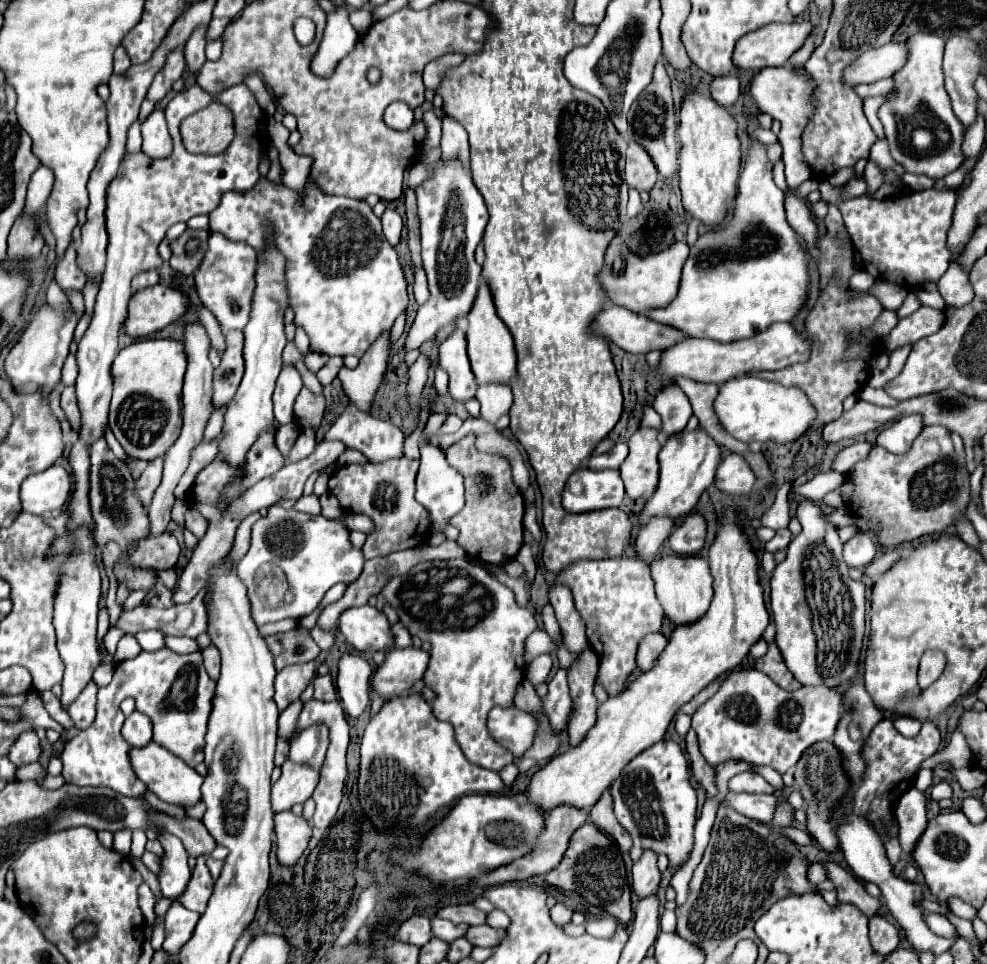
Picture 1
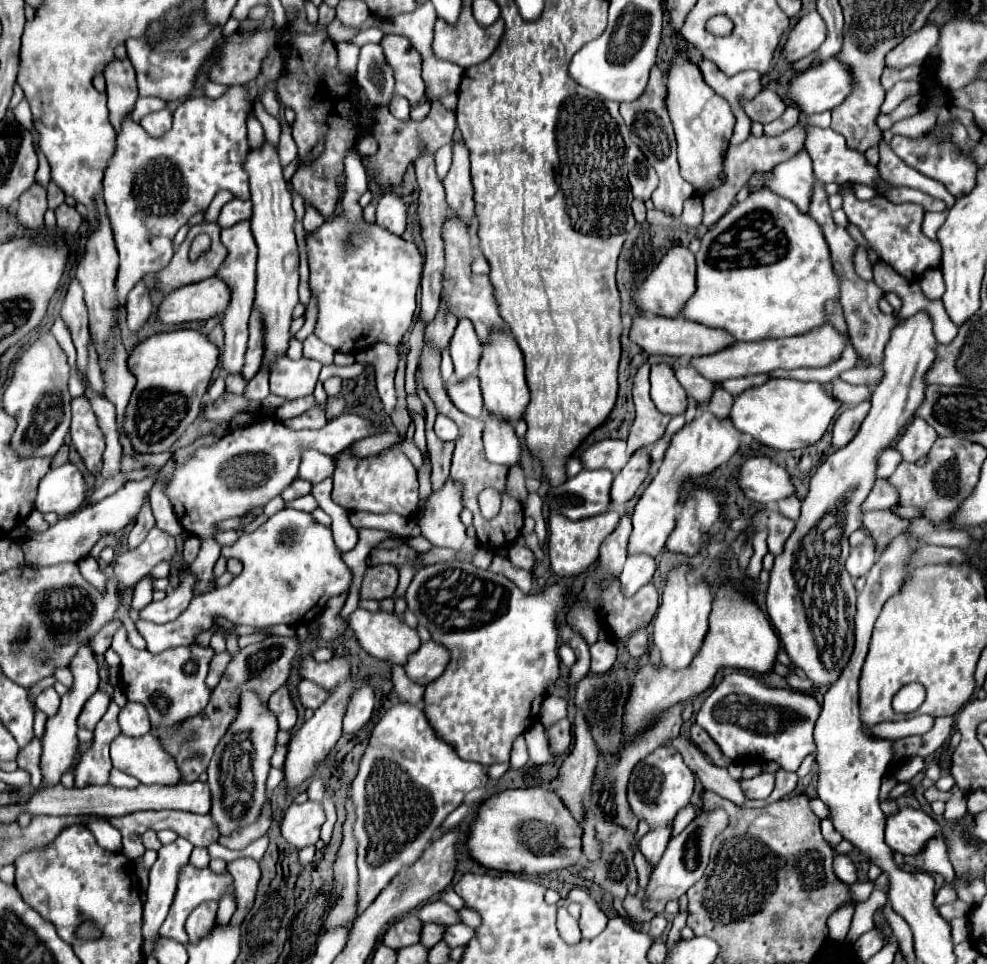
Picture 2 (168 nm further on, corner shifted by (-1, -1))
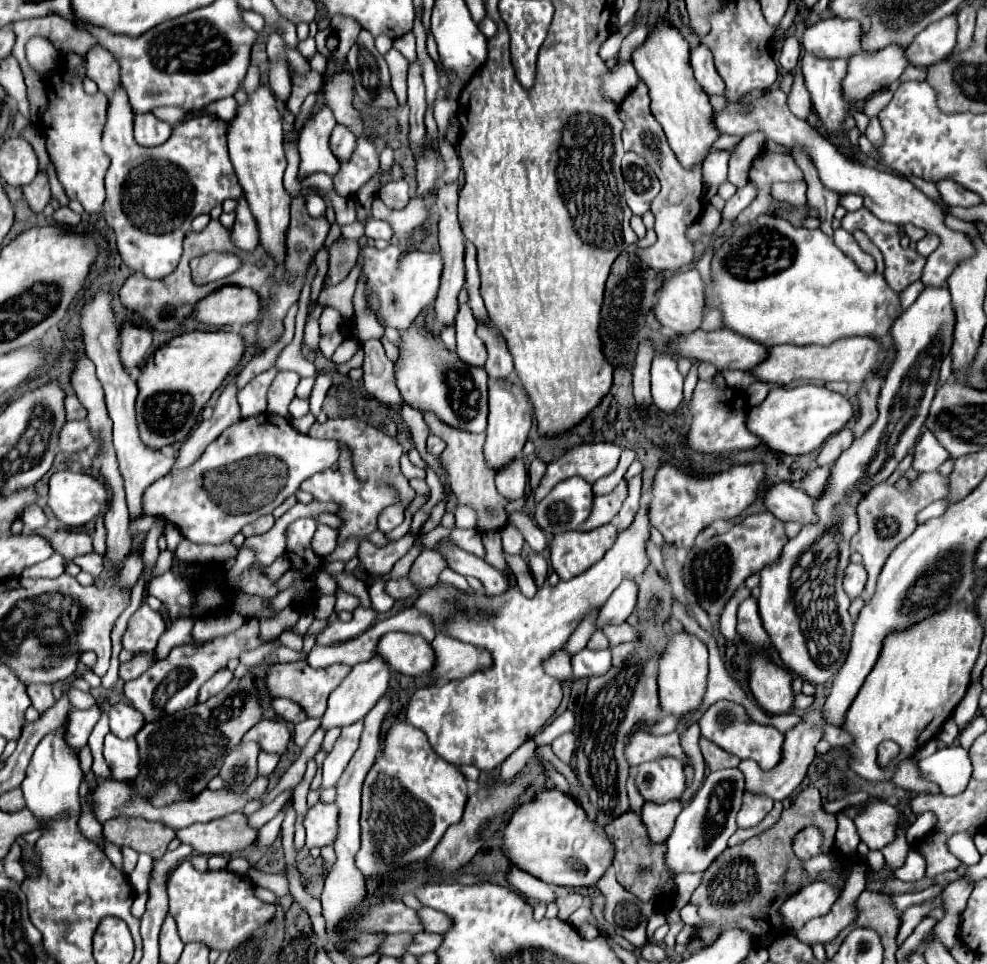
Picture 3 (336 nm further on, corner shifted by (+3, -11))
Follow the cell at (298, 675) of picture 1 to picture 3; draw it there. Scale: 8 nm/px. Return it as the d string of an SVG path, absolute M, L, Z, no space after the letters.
M261 720L243 736L243 740L255 740L261 744L261 750L275 754L283 754L287 750L289 738L291 734L287 726L279 720Z

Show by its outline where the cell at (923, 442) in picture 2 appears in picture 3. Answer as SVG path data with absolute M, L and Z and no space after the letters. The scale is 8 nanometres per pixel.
M925 430L915 448L913 448L913 464L911 468L917 472L933 472L939 468L939 464L943 464L949 458L947 450L937 442L937 438Z

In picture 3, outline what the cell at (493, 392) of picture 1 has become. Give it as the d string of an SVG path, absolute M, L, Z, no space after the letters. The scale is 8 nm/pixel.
M517 458L513 464L509 464L509 468L501 468L501 472L495 472L495 486L507 500L521 498L527 486L527 470L523 466L523 460Z

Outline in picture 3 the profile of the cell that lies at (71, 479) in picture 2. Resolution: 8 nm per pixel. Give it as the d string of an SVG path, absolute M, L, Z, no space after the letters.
M61 470L55 472L49 480L49 500L47 506L51 508L53 516L57 518L57 522L61 526L69 526L69 528L77 528L87 524L89 520L97 518L99 514L105 512L107 508L107 500L109 500L109 490L105 488L105 484L87 474L87 472L71 472L71 470Z

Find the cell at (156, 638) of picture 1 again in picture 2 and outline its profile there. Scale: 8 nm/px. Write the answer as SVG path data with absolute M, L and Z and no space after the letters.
M291 508L277 512L265 524L261 524L255 532L241 534L233 546L223 546L221 554L225 558L239 558L243 562L241 576L237 576L229 586L223 586L205 596L193 598L189 608L173 622L167 622L161 626L151 624L151 622L141 622L141 620L135 622L139 634L147 642L147 650L151 654L165 652L173 646L193 644L201 632L205 632L213 626L215 616L223 616L235 624L247 624L253 628L267 628L267 626L275 626L275 624L287 624L287 626L307 624L323 612L323 606L331 596L337 596L337 594L349 590L351 580L353 580L351 570L341 560L341 552L337 550L337 546L333 542L331 530L327 526L321 526L319 522L315 522L315 518L311 514L301 512L301 510L291 510Z

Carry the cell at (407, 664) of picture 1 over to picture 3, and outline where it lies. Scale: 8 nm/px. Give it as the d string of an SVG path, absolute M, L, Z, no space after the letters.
M437 634L431 642L435 652L435 664L431 668L431 678L435 682L451 682L469 676L479 668L487 668L491 664L489 652L475 648L471 644L459 642L451 636Z

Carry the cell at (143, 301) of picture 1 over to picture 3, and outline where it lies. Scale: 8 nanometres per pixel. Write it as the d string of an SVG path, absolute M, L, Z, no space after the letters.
M223 286L215 292L211 292L209 296L205 296L203 300L199 300L195 304L195 310L191 312L191 318L195 318L201 324L209 324L215 328L225 328L225 326L243 326L247 322L255 322L259 314L259 300L257 294L249 288L241 288L241 286Z

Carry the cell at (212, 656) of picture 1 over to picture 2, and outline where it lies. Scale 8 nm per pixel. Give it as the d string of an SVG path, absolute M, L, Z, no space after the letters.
M229 652L215 654L215 656L213 656L213 662L211 662L211 666L209 666L209 676L207 676L207 686L209 686L209 688L215 688L215 686L219 684L221 676L223 676L227 664L229 664L229 660L231 660Z

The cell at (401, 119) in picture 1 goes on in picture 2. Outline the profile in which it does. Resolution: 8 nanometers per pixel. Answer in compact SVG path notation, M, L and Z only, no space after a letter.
M365 44L359 52L357 84L365 90L369 102L375 106L387 106L399 120L409 120L409 102L395 94L393 70L385 60L381 44Z

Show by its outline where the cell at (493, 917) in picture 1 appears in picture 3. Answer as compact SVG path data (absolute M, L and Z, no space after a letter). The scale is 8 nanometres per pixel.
M421 908L417 914L421 916L421 924L425 926L427 932L445 934L453 926L453 920L449 916L445 916L439 910L433 910L433 908Z

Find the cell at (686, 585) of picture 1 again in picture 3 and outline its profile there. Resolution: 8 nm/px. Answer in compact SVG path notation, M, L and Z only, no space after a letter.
M669 632L669 644L665 646L665 652L659 660L659 706L663 714L675 714L681 716L693 708L697 708L703 700L705 688L707 688L707 646L703 640L689 632Z

